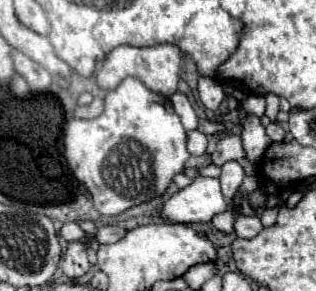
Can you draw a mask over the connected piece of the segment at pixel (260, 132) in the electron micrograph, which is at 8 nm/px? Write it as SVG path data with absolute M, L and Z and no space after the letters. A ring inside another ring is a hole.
M247 116L245 124L243 124L243 150L249 162L259 162L265 148L271 144L269 136L265 134L265 128L261 126L257 116Z

